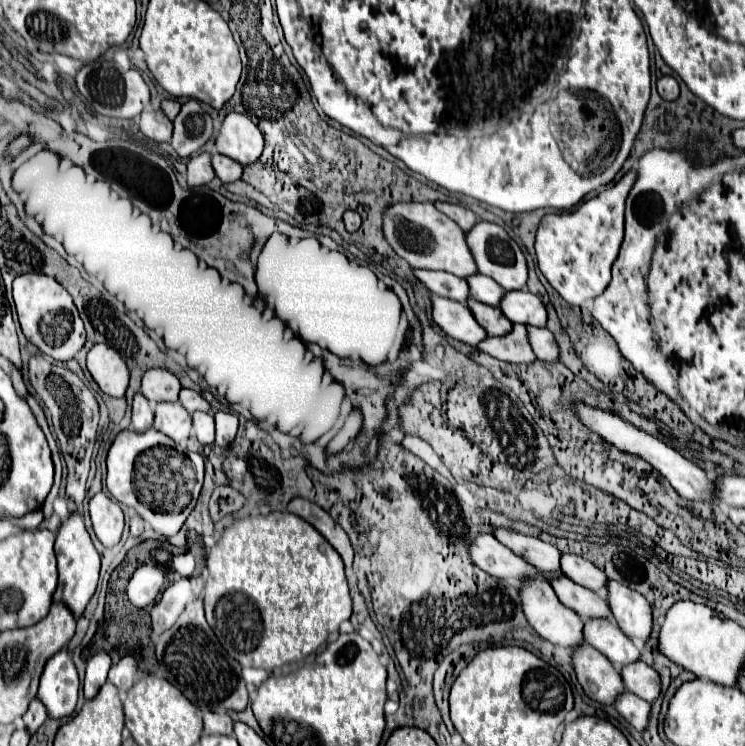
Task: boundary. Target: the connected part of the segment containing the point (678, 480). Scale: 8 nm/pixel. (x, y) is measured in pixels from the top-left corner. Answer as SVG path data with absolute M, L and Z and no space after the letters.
M573 400L571 404L575 416L579 418L579 422L593 434L601 436L607 444L615 446L617 450L625 452L625 454L633 454L637 458L643 458L645 462L649 462L663 478L669 480L669 484L685 498L689 500L713 500L713 480L707 478L707 474L697 468L693 462L689 462L687 458L683 458L675 448L667 446L663 440L647 434L645 430L637 428L635 424L631 424L629 420L621 418L619 414L611 412L611 410L603 410L603 408L597 408L597 406L589 406L585 402L579 402L579 400Z

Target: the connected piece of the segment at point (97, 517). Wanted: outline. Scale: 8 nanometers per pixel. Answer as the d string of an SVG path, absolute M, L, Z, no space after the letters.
M99 492L91 498L89 512L91 512L93 530L99 542L107 548L119 544L121 532L123 532L123 512L119 504L115 504L107 494Z

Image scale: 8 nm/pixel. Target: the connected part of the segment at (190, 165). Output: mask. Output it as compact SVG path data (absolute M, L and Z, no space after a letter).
M199 152L187 162L187 184L191 188L205 186L215 178L213 166L211 166L211 154L209 152Z

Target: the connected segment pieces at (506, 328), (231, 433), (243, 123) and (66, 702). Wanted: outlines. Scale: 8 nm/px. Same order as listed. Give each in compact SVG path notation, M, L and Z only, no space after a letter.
M469 298L465 304L469 304L471 312L473 312L473 318L479 320L479 324L485 328L485 332L489 336L503 336L507 332L511 332L511 322L501 314L499 308L493 308L493 306L485 306L473 298Z
M215 412L215 426L217 426L217 438L215 444L221 448L227 448L237 434L239 422L235 414L227 414L227 412Z
M231 112L221 124L221 130L215 138L215 148L219 154L247 166L261 156L263 136L259 128L249 120L249 116Z
M67 648L51 656L43 668L37 698L47 706L51 718L69 716L75 710L79 676Z

